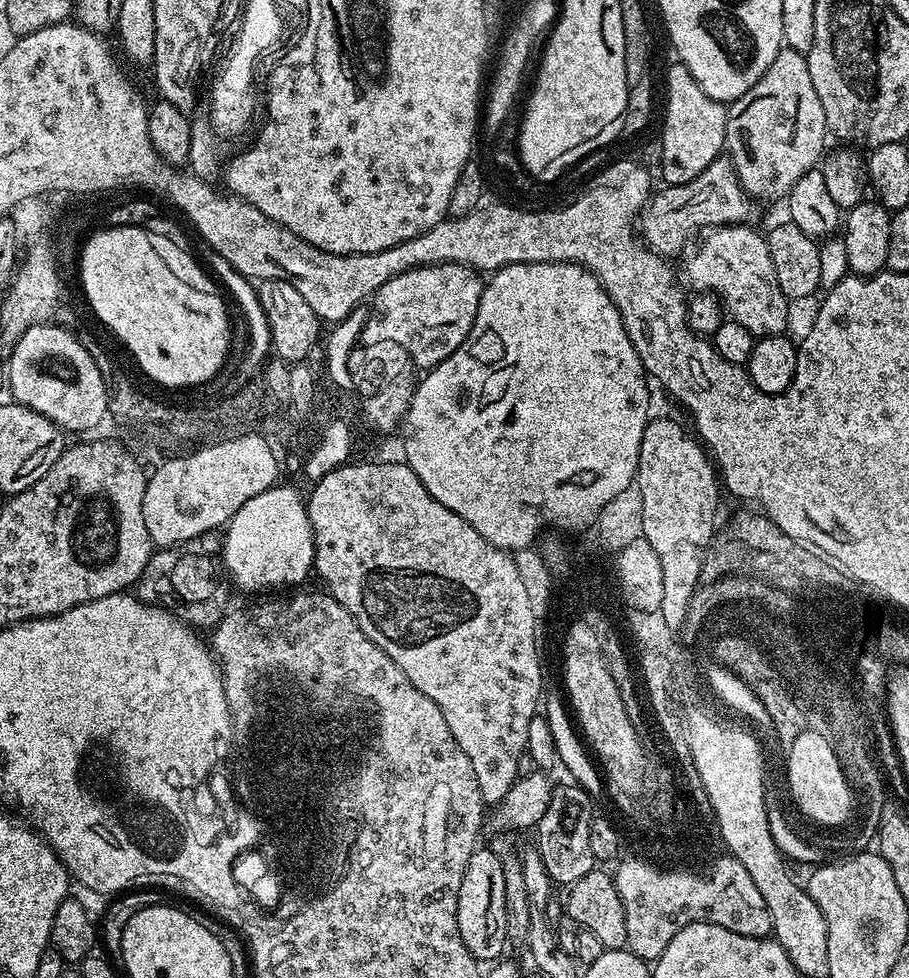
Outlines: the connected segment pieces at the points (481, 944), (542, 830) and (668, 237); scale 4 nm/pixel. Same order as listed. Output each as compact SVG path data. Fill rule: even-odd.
M484 846L477 847L466 866L466 874L458 890L456 918L458 934L462 934L462 942L466 950L470 950L470 954L478 962L485 962L484 960L496 962L505 955L504 944L509 943L506 930L507 909L506 878L502 874L502 859Z
M567 782L561 786L553 787L550 804L546 814L534 827L536 834L535 851L540 853L544 869L548 872L553 885L570 886L578 882L592 869L597 867L598 861L592 856L590 850L590 822L594 818L592 805L594 800L575 782Z
M723 159L710 162L710 166L706 166L706 170L702 170L702 174L698 174L698 178L694 178L688 184L670 184L661 187L661 189L661 192L659 189L649 199L638 221L643 243L651 248L653 252L661 254L678 251L691 236L697 235L696 237L699 237L705 230L722 228L726 224L744 224L747 221L747 216L752 212L752 203L754 203L753 197L745 192L740 185L735 168Z

